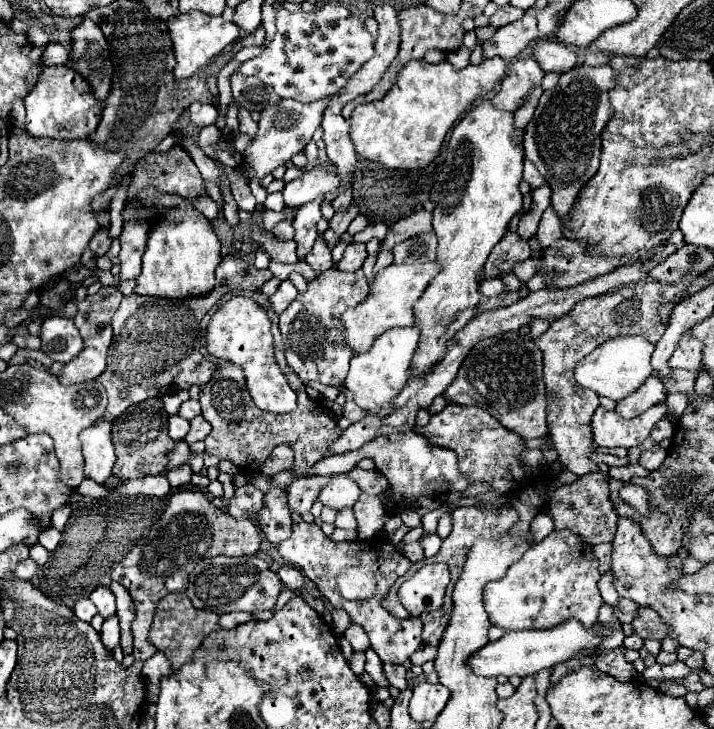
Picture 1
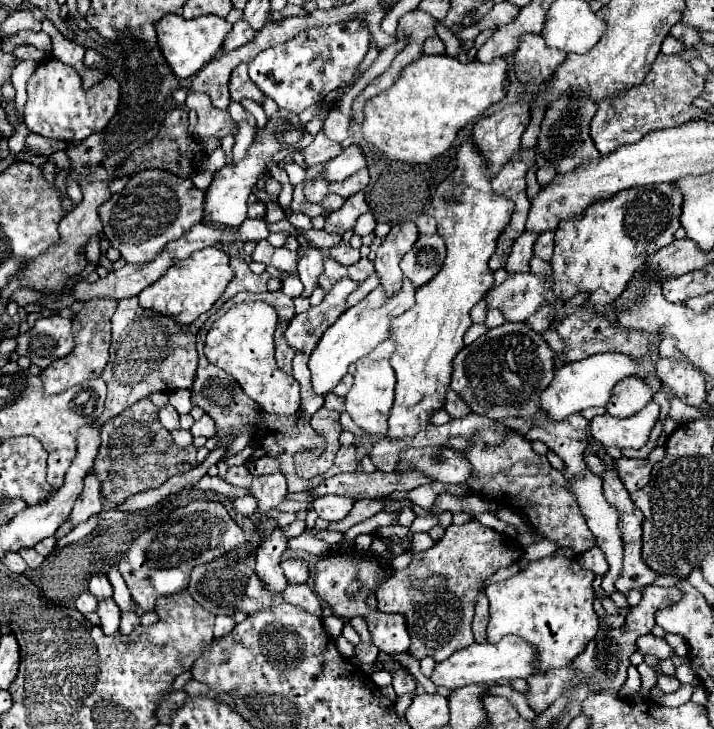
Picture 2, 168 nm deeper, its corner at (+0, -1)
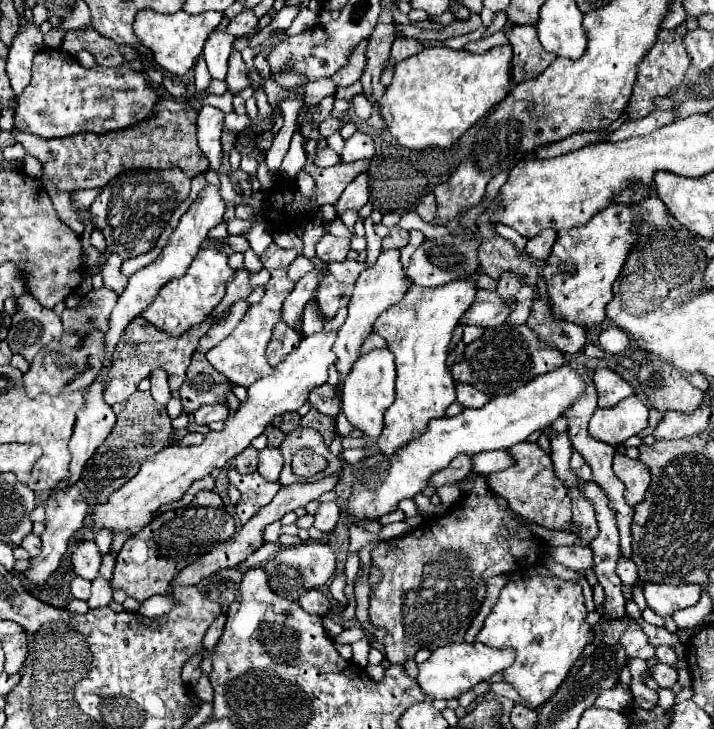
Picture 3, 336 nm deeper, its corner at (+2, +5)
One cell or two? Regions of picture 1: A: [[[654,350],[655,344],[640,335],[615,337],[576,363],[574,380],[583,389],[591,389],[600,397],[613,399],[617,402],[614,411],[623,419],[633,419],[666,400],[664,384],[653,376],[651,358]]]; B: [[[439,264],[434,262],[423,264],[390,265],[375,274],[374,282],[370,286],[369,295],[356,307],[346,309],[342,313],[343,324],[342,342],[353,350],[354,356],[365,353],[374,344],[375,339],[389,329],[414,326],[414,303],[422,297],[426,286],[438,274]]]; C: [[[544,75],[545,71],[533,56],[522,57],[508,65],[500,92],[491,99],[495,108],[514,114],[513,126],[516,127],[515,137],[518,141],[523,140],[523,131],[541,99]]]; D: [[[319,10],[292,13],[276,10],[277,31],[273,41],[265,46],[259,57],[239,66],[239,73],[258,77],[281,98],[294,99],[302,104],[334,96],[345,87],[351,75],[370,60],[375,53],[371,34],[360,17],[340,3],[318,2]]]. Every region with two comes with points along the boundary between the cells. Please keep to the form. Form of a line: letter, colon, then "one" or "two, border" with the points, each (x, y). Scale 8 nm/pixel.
A: two, border (652, 376), (650, 375), (635, 390), (616, 401)
B: one
C: two, border (540, 87), (535, 86), (530, 91), (515, 114)
D: one

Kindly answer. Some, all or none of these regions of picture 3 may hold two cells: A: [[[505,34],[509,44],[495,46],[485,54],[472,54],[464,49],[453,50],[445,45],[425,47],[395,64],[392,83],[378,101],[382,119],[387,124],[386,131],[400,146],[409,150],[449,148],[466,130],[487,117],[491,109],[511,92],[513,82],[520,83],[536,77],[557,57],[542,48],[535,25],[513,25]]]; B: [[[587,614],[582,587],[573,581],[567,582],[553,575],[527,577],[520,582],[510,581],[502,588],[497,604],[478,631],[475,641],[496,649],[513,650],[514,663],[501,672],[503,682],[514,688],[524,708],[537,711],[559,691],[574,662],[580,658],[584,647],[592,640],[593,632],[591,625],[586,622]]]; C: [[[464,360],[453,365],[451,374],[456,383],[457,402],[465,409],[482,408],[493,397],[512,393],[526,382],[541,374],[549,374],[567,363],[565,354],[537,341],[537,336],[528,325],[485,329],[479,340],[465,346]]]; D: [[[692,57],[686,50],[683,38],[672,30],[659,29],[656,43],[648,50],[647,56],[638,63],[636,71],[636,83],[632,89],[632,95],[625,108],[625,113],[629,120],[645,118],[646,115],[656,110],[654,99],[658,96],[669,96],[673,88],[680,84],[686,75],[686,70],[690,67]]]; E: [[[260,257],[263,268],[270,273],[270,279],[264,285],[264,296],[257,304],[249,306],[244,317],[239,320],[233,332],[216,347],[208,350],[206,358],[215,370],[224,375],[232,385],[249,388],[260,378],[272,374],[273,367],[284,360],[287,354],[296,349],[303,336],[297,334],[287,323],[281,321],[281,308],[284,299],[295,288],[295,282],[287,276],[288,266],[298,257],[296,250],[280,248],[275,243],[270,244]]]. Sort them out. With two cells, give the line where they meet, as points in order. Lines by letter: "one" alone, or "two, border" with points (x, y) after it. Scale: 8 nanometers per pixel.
A: two, border (509, 43), (512, 50), (510, 62), (510, 78), (512, 82)
B: one
C: two, border (456, 384), (458, 382), (465, 382), (493, 396)
D: one
E: two, border (281, 321), (273, 328), (272, 336), (264, 351), (265, 359), (273, 366)

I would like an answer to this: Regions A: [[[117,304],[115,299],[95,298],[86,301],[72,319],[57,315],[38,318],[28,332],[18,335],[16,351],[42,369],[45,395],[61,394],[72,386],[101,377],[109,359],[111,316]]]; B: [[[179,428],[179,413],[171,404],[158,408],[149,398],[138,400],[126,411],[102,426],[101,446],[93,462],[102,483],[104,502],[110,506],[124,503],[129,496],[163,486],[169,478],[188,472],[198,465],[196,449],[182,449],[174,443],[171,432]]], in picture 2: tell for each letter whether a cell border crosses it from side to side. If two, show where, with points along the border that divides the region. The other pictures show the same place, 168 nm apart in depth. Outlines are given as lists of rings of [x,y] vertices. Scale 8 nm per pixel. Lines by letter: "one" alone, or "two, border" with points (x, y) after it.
A: two, border (71, 319), (71, 332), (74, 340), (73, 350), (68, 355), (54, 360), (42, 369)
B: two, border (159, 408), (157, 418), (161, 425), (170, 432)

